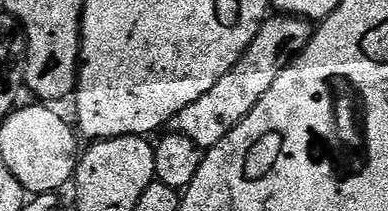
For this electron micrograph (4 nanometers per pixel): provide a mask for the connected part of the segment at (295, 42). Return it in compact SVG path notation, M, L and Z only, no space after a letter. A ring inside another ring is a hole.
M268 16L257 31L253 43L249 43L245 55L241 55L239 62L225 75L221 75L221 79L217 79L215 86L205 91L197 103L189 103L185 111L171 120L170 132L183 133L204 151L221 143L221 139L225 139L225 135L229 135L233 127L237 127L237 123L241 123L241 119L245 119L245 115L249 115L253 107L261 103L261 95L273 87L277 75L281 75L281 71L285 71L285 67L289 67L303 52L311 42L312 32L312 22L306 21L304 17Z

